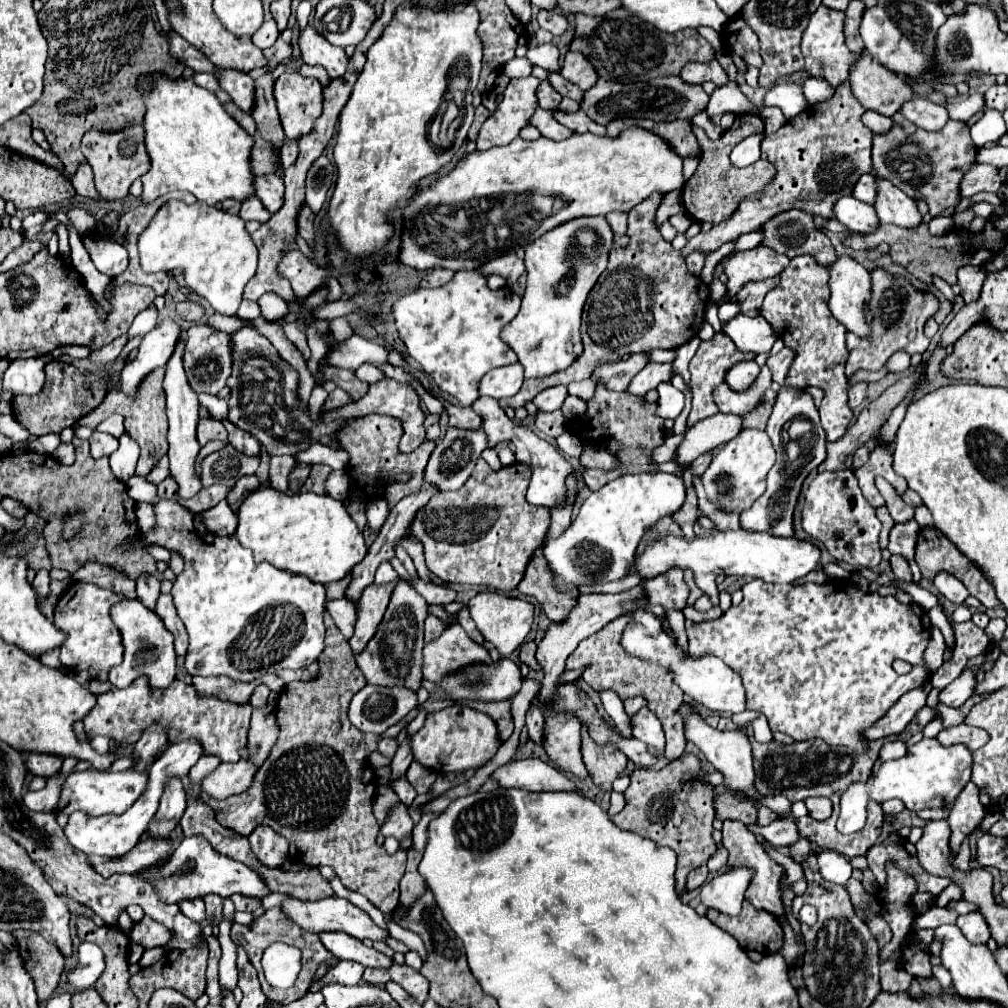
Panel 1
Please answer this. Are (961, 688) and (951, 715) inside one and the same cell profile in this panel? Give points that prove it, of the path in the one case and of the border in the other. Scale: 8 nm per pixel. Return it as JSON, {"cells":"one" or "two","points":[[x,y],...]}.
{"cells":"two","points":[[940,704],[947,705],[948,707],[961,707],[973,695]]}

